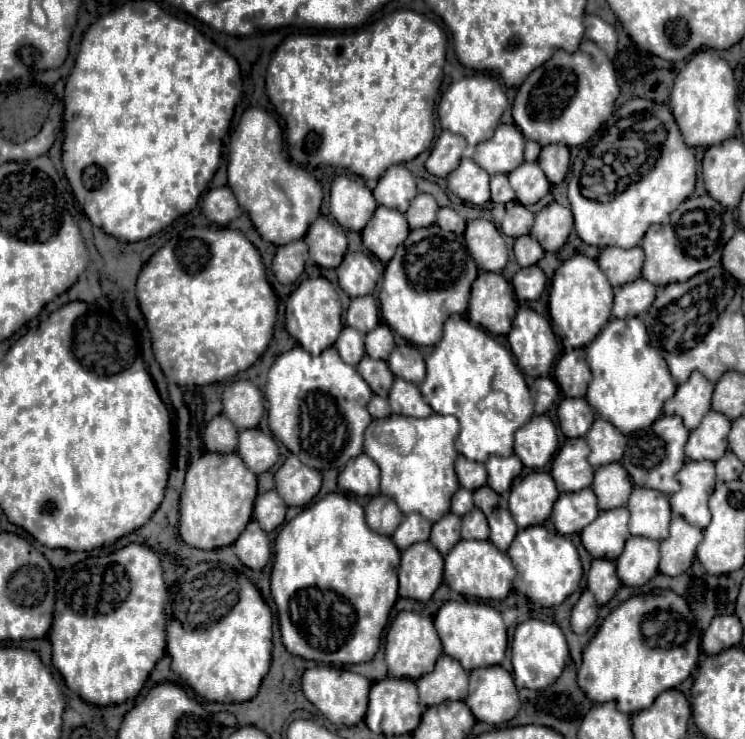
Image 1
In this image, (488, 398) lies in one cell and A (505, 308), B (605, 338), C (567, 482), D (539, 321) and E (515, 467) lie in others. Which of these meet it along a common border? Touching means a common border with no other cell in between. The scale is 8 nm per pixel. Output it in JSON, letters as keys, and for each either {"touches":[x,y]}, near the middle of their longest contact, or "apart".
{"A":{"touches":[481,327]},"B":"apart","C":"apart","D":{"touches":[515,360]},"E":{"touches":[499,455]}}

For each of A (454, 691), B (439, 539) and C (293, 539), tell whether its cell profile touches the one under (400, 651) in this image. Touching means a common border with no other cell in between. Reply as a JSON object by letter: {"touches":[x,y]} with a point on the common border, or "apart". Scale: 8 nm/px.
{"A":{"touches":[432,669]},"B":"apart","C":{"touches":[384,631]}}

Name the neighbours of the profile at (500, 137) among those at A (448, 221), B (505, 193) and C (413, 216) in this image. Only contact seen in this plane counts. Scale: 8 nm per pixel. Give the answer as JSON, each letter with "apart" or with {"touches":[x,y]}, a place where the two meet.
{"A":"apart","B":{"touches":[498,173]},"C":"apart"}

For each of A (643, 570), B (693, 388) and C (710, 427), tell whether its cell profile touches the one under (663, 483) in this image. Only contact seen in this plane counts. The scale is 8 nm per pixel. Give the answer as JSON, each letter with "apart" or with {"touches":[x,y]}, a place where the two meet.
{"A":"apart","B":{"touches":[679,417]},"C":{"touches":[685,445]}}

